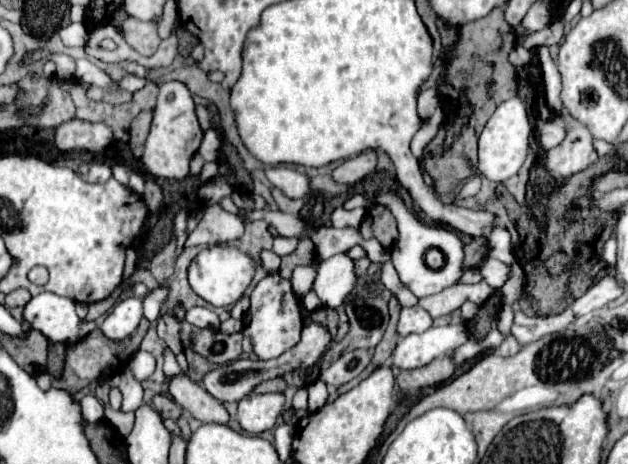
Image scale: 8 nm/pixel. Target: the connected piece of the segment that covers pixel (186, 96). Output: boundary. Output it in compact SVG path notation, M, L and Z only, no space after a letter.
M181 82L161 84L151 132L145 142L145 152L141 158L143 166L157 178L183 180L189 174L189 162L199 150L201 140L203 140L203 130L199 128L199 122L195 116L195 104L187 86Z

